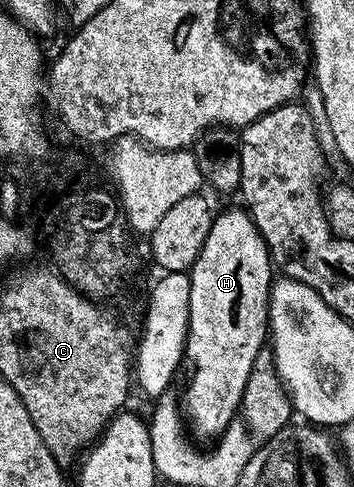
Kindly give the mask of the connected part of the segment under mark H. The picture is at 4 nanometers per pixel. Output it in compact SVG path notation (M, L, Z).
M230 208L227 212L218 212L214 217L212 226L208 230L208 238L196 258L196 262L190 267L189 275L191 282L191 294L188 299L190 307L190 324L187 326L185 363L190 363L190 381L186 384L186 406L185 413L190 416L193 432L198 436L206 438L216 438L223 434L237 417L242 407L242 395L245 392L245 384L248 382L249 374L252 373L253 363L256 362L257 354L264 348L268 340L268 309L270 306L270 286L272 283L272 257L265 244L264 237L259 234L258 228L254 224L254 219L249 211L241 212L238 208Z

